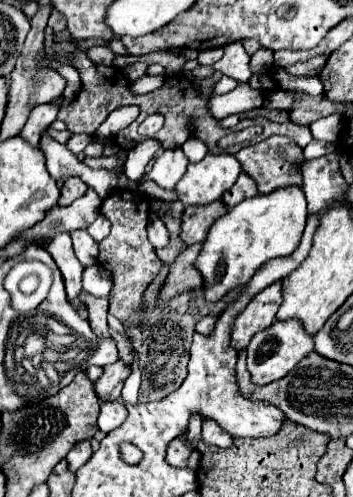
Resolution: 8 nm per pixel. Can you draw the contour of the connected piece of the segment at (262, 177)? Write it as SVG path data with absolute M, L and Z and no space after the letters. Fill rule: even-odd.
M269 136L269 138L261 140L261 142L257 142L257 144L245 146L235 154L235 158L241 162L243 172L253 176L253 180L257 182L261 194L269 194L269 192L273 192L277 188L291 186L291 184L301 186L301 174L299 174L297 166L299 166L299 162L303 158L303 150L287 136Z

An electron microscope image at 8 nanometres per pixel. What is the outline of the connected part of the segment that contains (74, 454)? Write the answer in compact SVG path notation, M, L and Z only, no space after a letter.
M83 440L79 444L75 444L75 448L67 454L67 462L69 462L69 470L71 472L77 472L89 458L93 456L93 450L91 450L91 444L89 440Z

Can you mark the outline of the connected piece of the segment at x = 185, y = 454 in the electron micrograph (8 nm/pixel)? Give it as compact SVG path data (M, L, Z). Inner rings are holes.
M185 434L175 438L173 444L169 444L166 450L167 462L177 468L185 468L188 464L189 454L191 450L185 446Z

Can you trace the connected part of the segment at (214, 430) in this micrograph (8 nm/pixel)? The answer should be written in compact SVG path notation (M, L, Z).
M203 420L201 440L219 448L229 448L233 445L233 438L227 432L223 432L215 420Z

